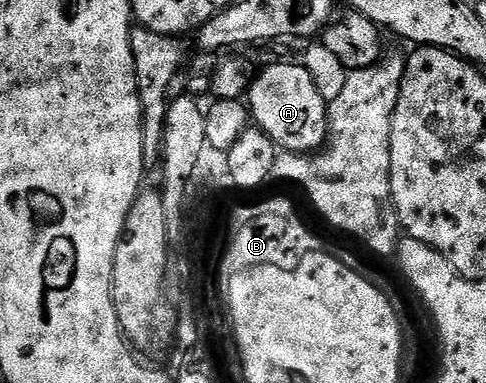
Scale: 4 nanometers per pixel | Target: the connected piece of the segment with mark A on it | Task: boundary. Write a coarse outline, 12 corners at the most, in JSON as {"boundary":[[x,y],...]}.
{"boundary":[[269,65],[247,108],[275,145],[311,141],[327,102],[304,67]]}

